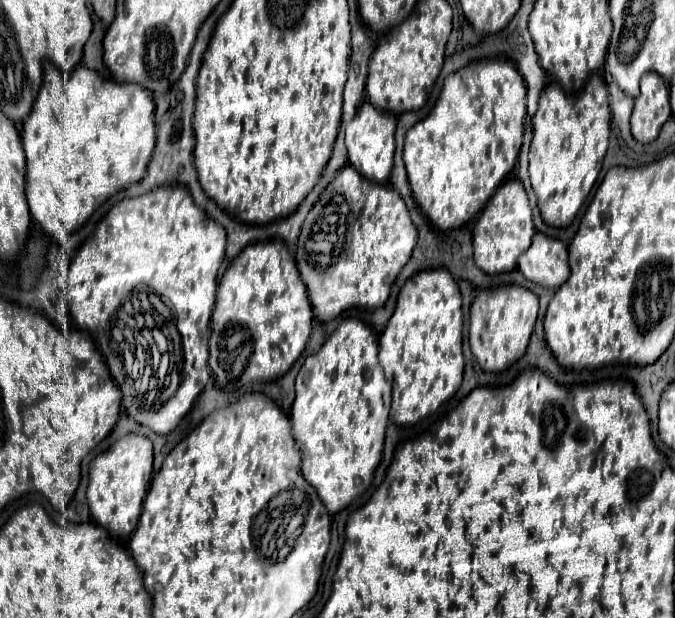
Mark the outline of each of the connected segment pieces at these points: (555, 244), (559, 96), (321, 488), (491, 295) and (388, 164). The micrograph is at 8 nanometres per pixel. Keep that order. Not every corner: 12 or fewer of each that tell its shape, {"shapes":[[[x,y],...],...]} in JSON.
{"shapes":[[[536,232],[520,256],[526,280],[560,288],[570,276],[566,244]],[[550,84],[530,182],[544,224],[566,228],[610,138],[608,90]],[[344,320],[296,376],[292,436],[328,514],[374,478],[378,338]],[[476,292],[470,346],[486,372],[528,348],[538,296]],[[364,102],[346,126],[348,164],[384,184],[396,118]]]}

